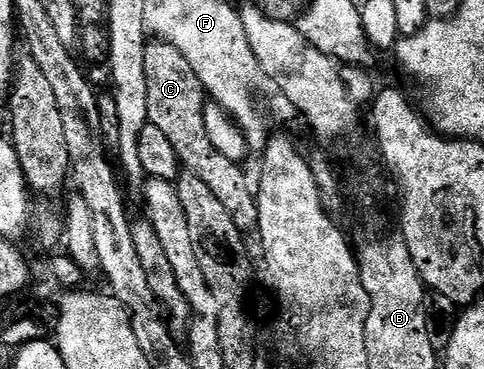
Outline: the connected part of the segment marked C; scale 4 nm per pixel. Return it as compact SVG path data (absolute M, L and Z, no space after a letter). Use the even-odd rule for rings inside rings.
M149 40L146 47L146 92L150 103L148 124L158 127L158 131L162 131L166 139L170 139L179 164L196 173L198 179L202 179L210 187L210 191L218 195L222 207L232 213L238 228L242 231L255 230L260 224L260 216L253 182L251 185L247 175L240 170L241 166L226 159L226 155L222 155L222 151L218 151L218 147L214 147L214 143L210 141L204 118L204 84L198 79L198 75L194 75L194 67L186 63L186 55L182 55L182 51L178 51L178 47L168 41Z

